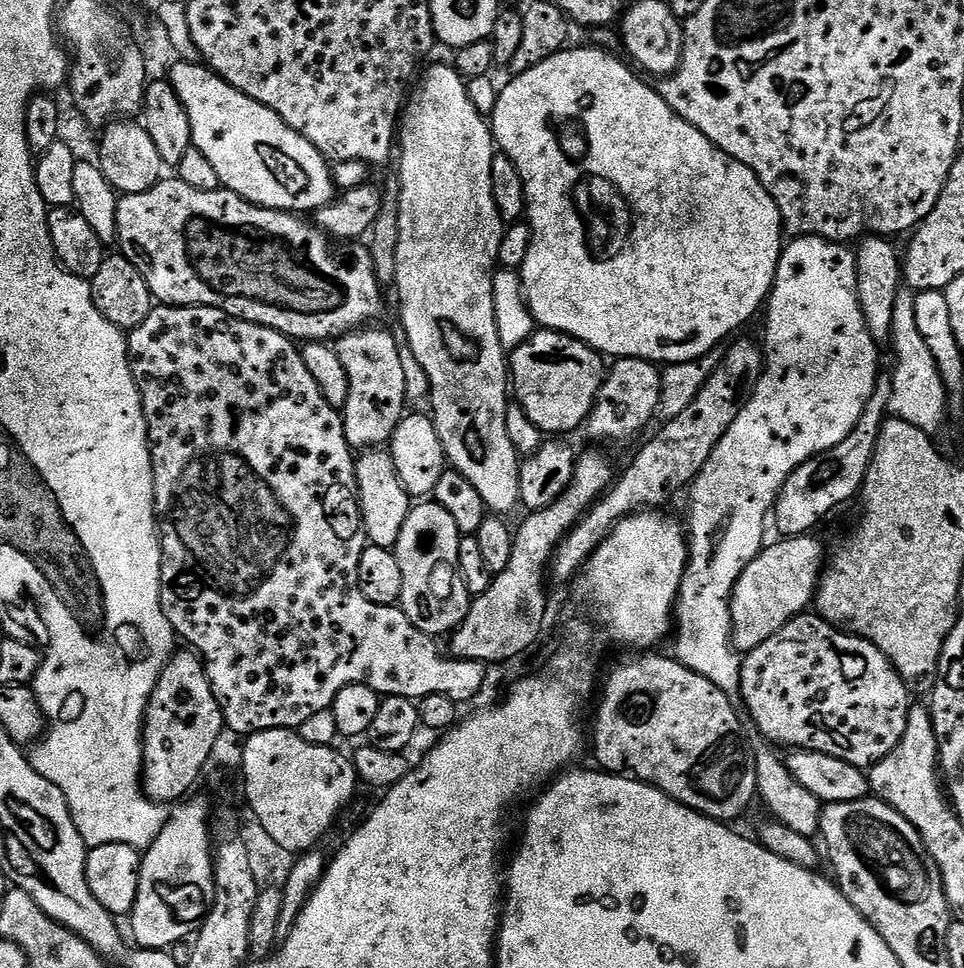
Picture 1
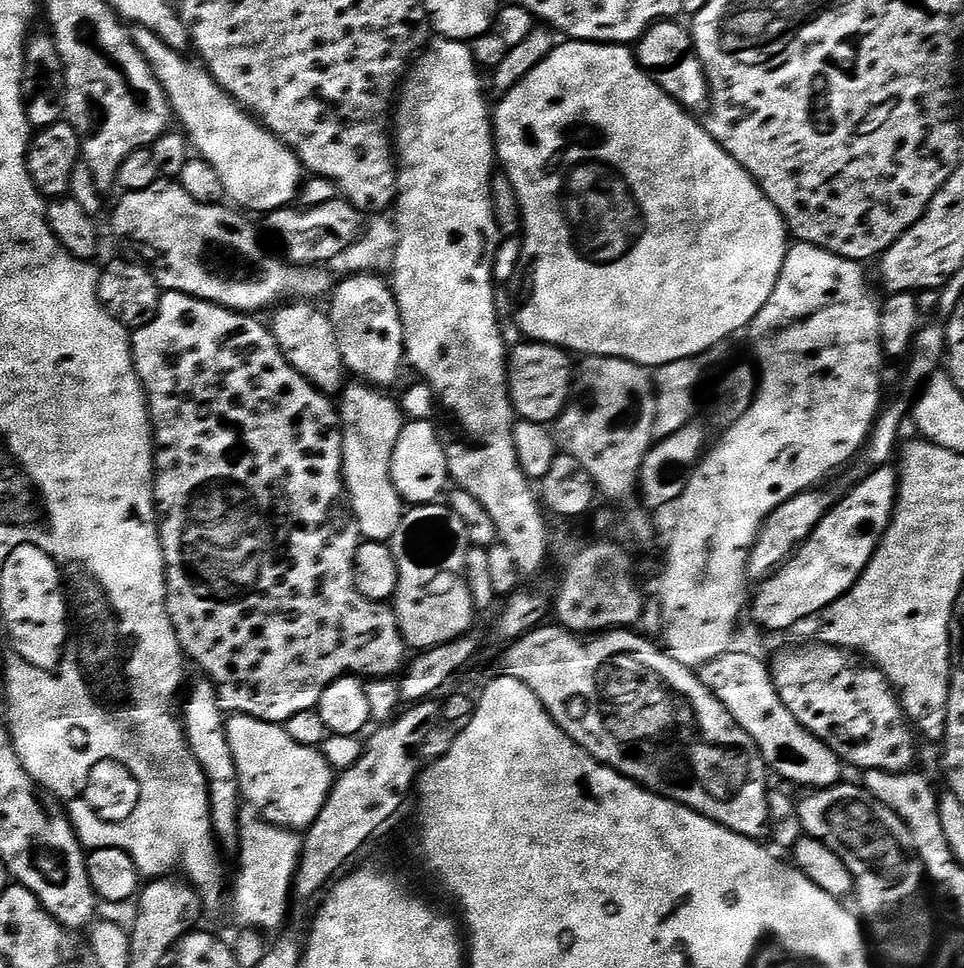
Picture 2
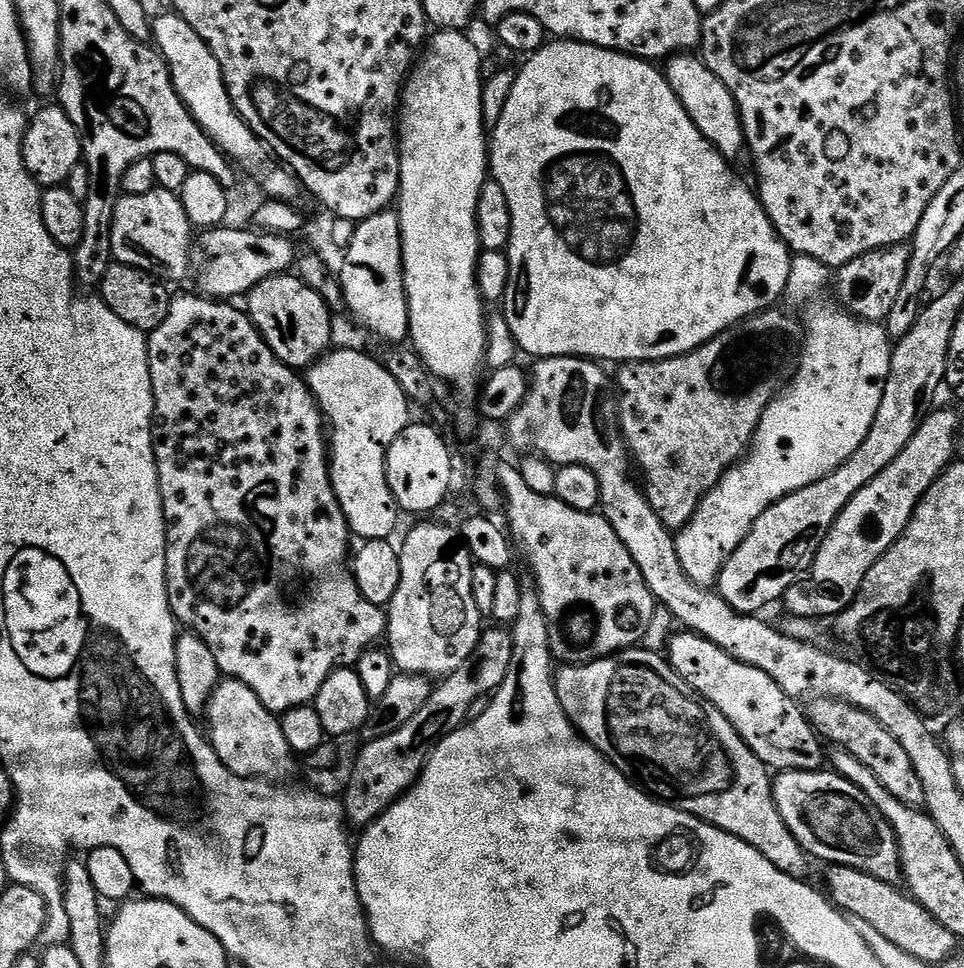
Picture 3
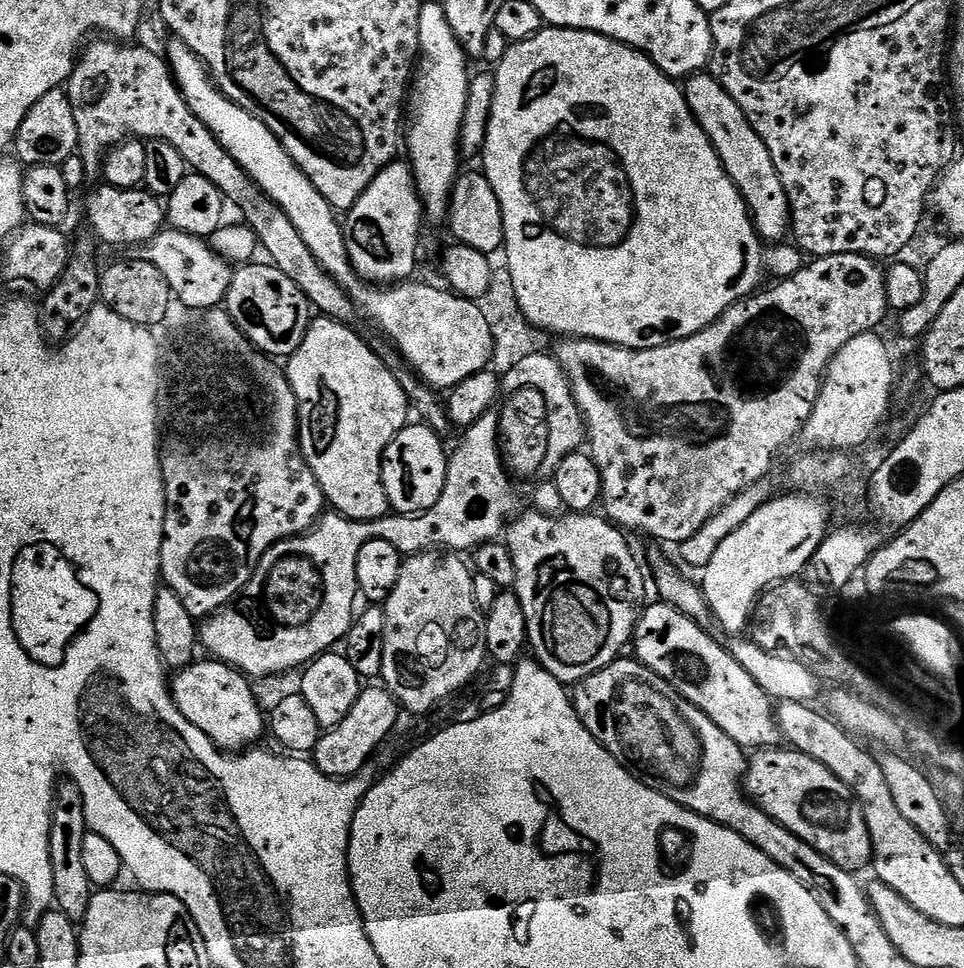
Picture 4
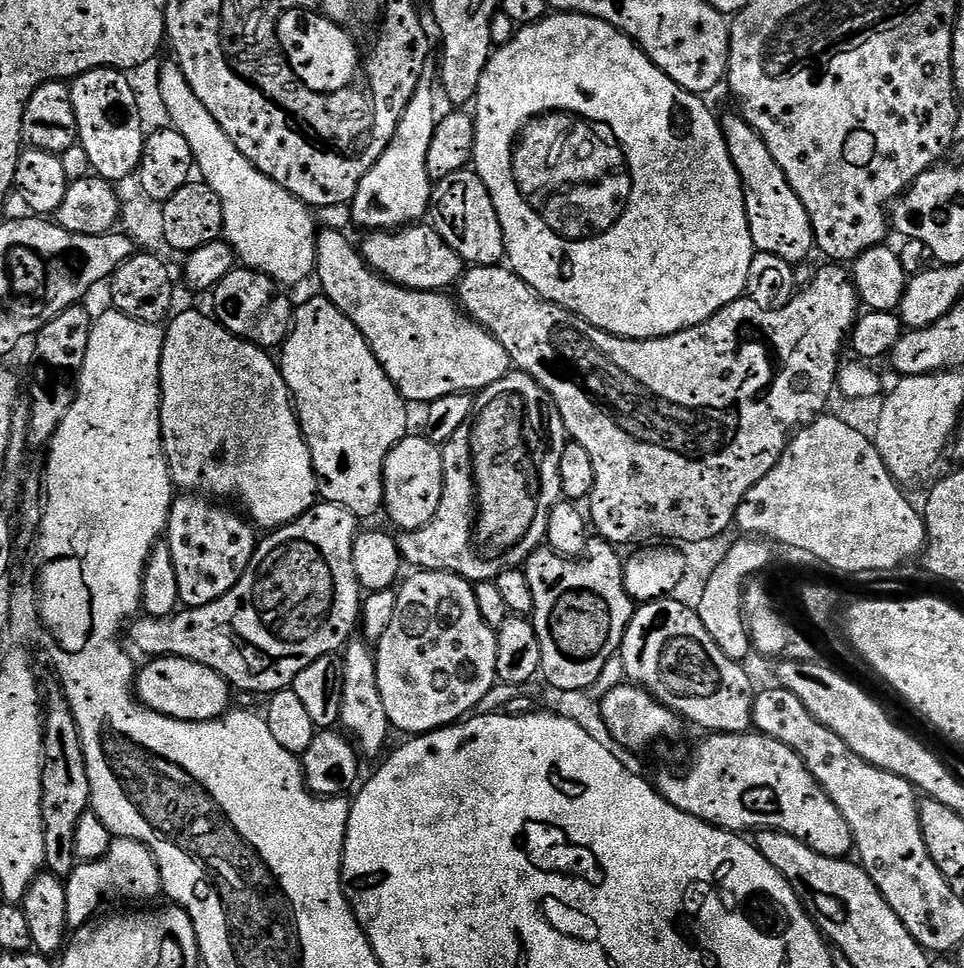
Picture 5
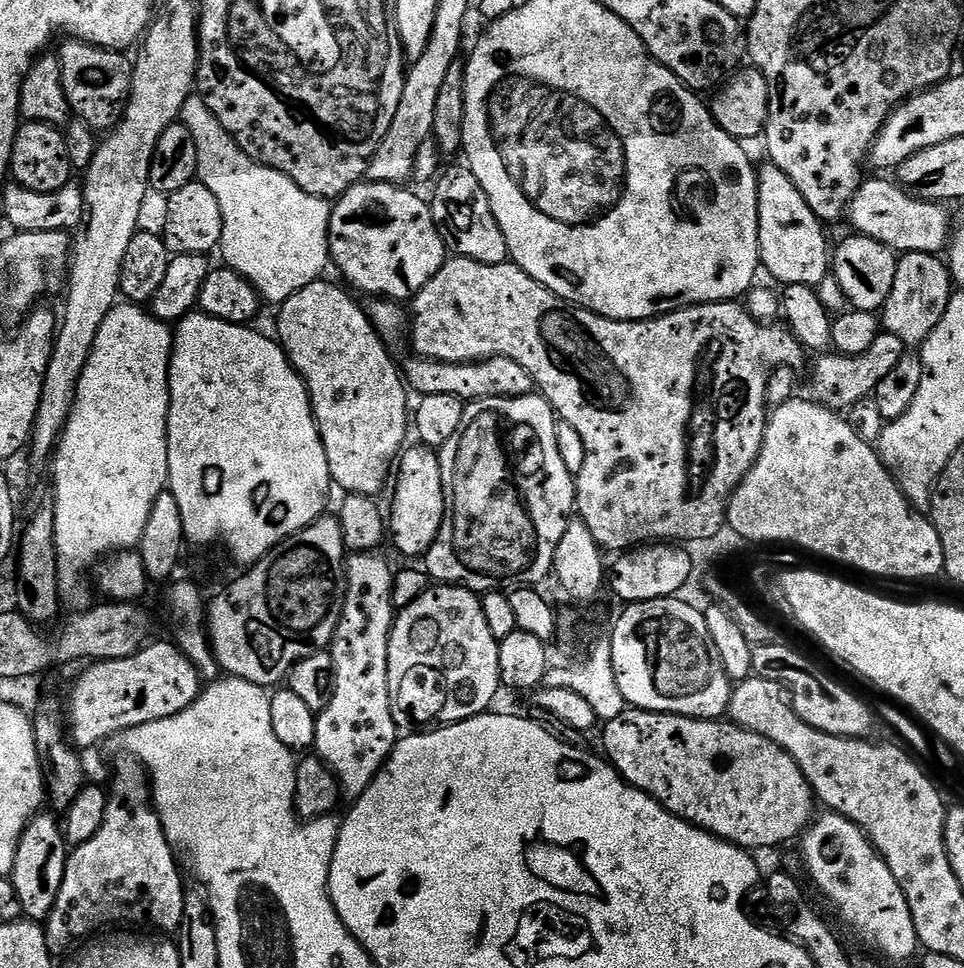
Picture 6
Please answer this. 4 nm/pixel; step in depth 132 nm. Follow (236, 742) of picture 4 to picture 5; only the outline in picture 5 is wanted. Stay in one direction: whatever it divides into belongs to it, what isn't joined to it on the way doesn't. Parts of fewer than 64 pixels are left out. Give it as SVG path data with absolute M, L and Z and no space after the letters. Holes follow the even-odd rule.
M177 656L152 658L145 664L139 669L134 691L147 708L175 720L219 720L229 711L233 693L228 681L214 670Z

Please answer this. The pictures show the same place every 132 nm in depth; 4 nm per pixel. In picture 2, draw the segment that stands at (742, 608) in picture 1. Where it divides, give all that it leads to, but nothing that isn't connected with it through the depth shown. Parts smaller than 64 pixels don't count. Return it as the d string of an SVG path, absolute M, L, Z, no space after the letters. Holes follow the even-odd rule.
M885 466L855 481L849 496L841 495L833 508L818 522L810 538L801 544L771 576L759 581L750 612L768 632L784 632L803 620L819 617L820 611L846 594L866 570L870 558L892 521L896 505L895 467Z

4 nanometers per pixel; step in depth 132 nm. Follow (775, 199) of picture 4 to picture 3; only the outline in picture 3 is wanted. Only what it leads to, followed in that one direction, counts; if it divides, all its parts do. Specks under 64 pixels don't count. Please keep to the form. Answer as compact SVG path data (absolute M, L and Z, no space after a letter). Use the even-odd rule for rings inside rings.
M672 54L667 57L668 65L663 65L662 71L668 79L668 88L674 90L676 103L681 104L686 114L690 114L692 126L723 154L725 161L732 162L746 152L740 111L736 109L730 90L726 90L726 86L704 65L699 55L692 55L696 54Z

